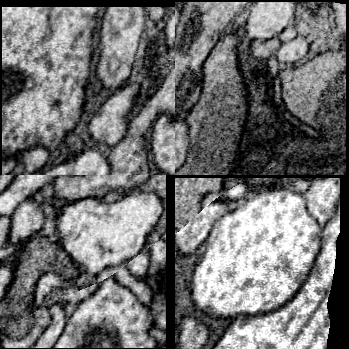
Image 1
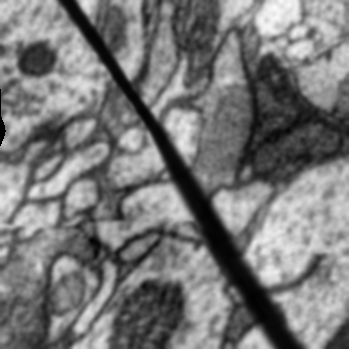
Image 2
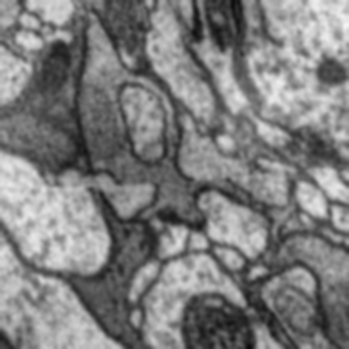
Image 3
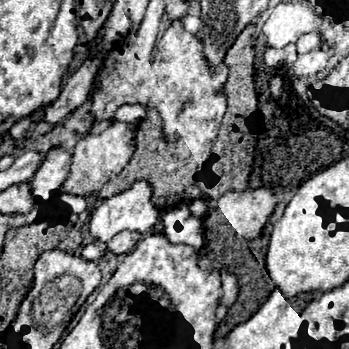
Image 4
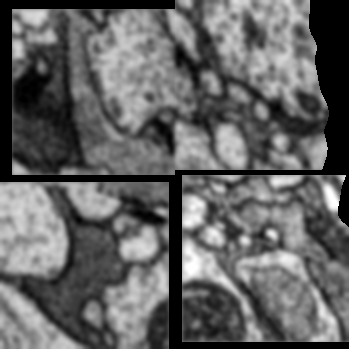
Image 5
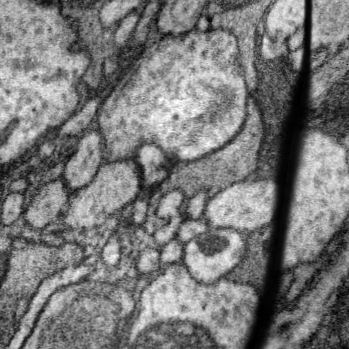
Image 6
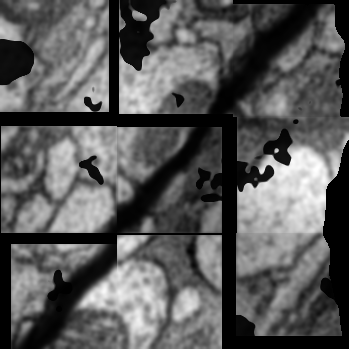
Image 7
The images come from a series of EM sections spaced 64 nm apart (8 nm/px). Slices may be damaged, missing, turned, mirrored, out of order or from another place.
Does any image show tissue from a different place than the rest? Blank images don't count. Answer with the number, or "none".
none

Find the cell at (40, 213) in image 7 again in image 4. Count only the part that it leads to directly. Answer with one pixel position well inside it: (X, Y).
(16, 200)

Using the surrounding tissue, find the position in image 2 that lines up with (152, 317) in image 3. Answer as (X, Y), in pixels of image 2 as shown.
(222, 300)

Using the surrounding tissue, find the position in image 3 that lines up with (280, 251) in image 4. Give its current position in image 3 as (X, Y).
(96, 234)

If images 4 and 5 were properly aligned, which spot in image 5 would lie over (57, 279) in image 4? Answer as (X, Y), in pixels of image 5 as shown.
(278, 269)

